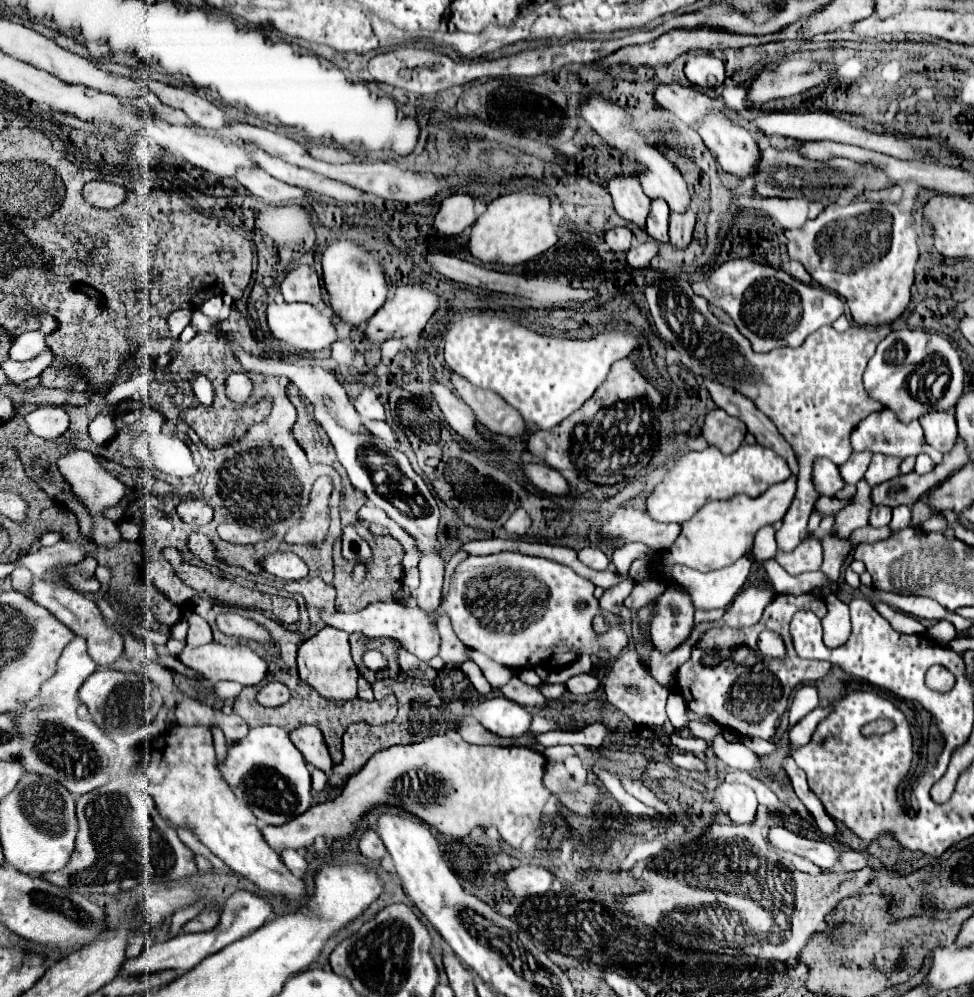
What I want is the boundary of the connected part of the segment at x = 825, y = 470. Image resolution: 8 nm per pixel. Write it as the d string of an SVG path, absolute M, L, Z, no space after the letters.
M816 460L814 464L814 488L822 496L834 496L844 488L844 478L840 476L840 470L830 460Z

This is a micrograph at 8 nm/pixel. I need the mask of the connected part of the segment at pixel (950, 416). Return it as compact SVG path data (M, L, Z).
M926 412L924 416L920 416L920 424L924 428L928 444L936 450L948 452L954 446L958 438L954 412Z

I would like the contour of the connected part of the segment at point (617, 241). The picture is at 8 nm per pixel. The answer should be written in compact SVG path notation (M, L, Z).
M616 226L606 232L604 240L614 252L626 252L632 246L632 232L626 226Z

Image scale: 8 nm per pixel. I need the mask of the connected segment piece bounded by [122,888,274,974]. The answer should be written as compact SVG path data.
M238 888L224 904L222 908L222 916L216 928L208 930L208 932L196 932L196 934L178 934L174 938L170 938L168 942L160 942L160 944L152 944L148 948L144 948L144 952L134 958L134 960L126 960L122 966L122 974L148 974L148 972L160 972L160 970L190 970L196 964L200 964L204 958L212 956L214 952L222 950L224 946L248 936L250 932L258 930L266 920L270 920L274 914L274 906L268 902L268 898Z

